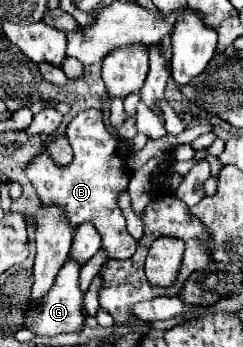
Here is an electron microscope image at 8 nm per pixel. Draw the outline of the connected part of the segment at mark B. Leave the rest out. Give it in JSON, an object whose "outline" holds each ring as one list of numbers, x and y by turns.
{"outline":[[86,109,76,115,65,134,74,151,72,163,56,165,50,153,42,151,42,155,26,167,26,177,34,185,42,203,54,203,66,209,66,217,74,227,84,221,92,221,102,235,102,249,108,251,110,259,130,259,136,251,136,239,128,233,124,215,116,203,116,195,128,187,126,163,116,155,118,141,108,133,98,109]]}

